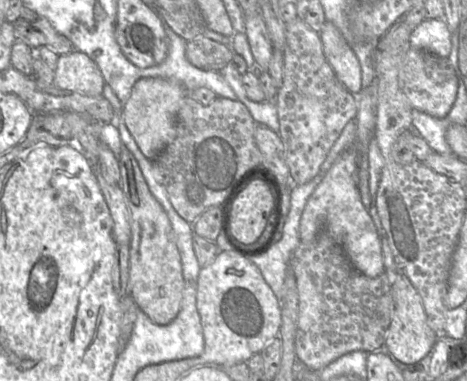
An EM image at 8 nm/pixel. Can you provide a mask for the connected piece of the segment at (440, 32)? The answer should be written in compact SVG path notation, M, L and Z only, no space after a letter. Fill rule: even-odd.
M424 19L410 34L410 47L446 58L451 52L451 33L444 19Z

